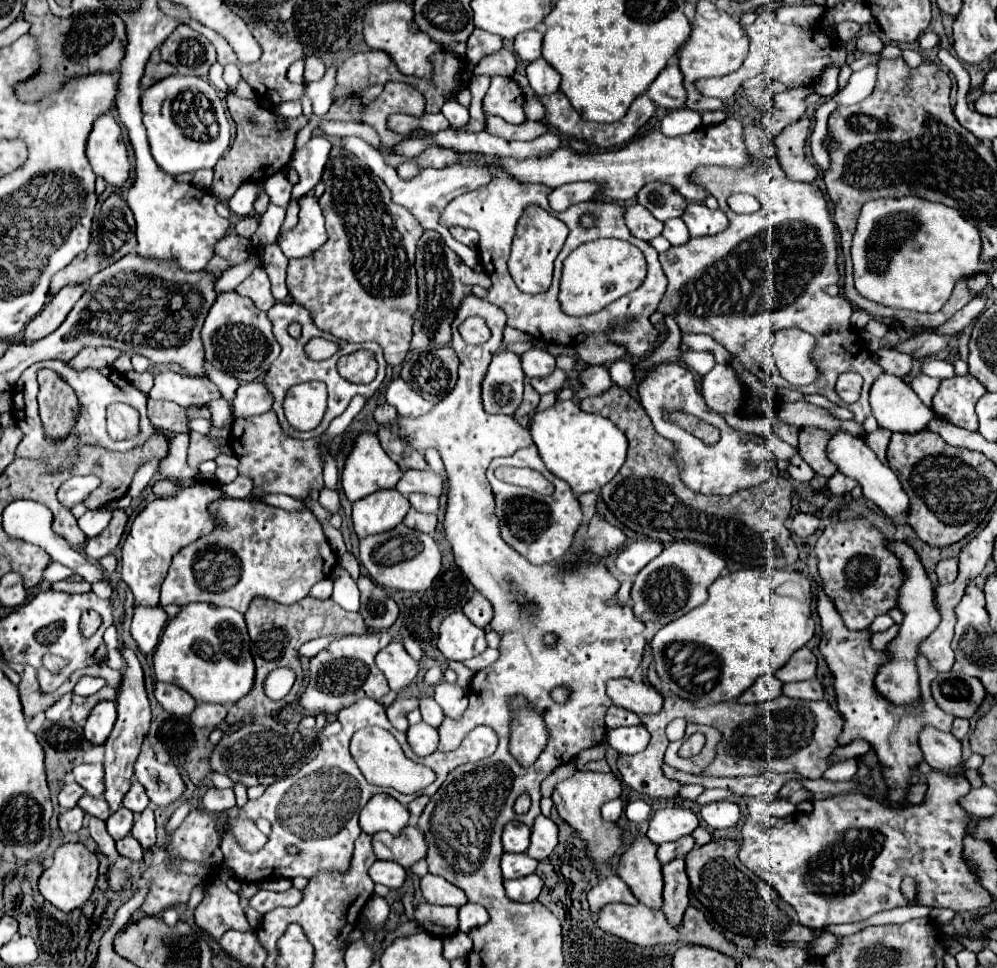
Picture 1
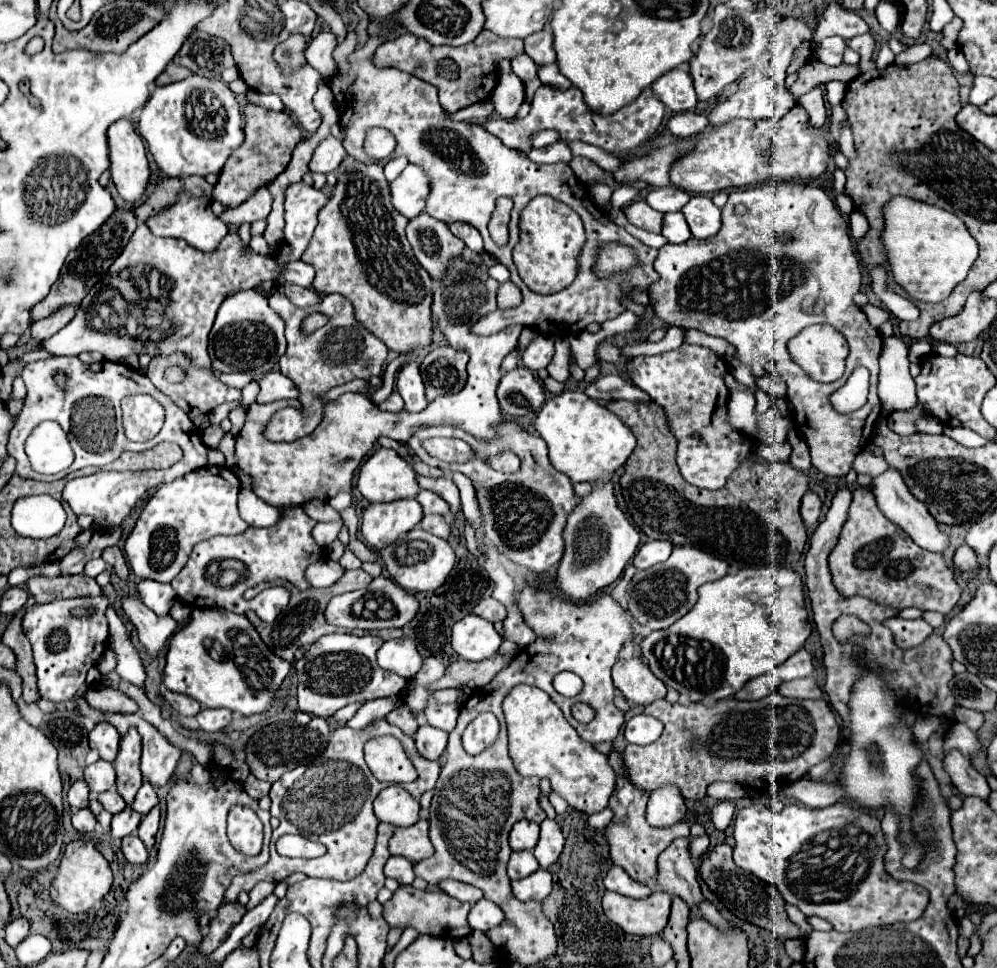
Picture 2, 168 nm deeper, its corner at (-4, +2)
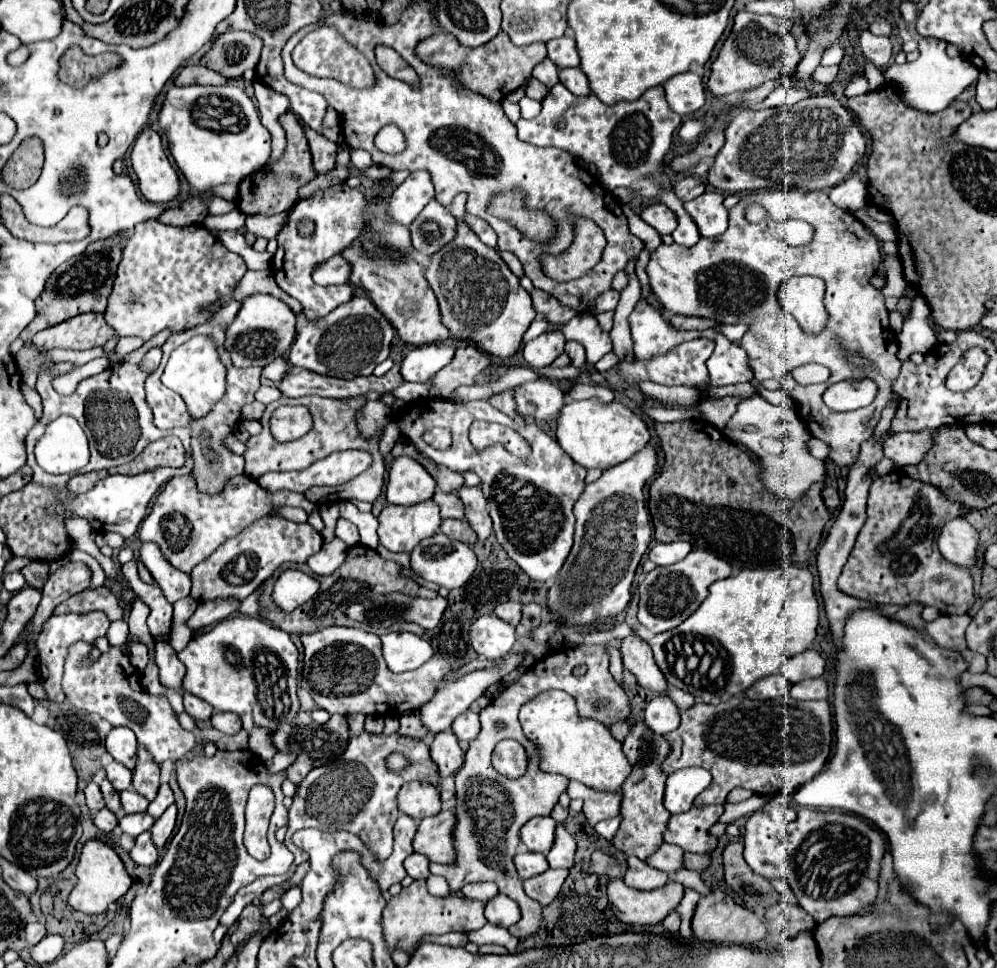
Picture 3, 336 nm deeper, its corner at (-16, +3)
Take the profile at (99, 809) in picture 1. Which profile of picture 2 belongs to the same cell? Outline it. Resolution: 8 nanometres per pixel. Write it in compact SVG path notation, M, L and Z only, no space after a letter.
M108 790L108 792L104 792L104 794L98 794L98 800L100 800L100 804L110 812L110 814L118 814L118 812L122 812L128 804L124 802L124 798L116 792L116 790Z

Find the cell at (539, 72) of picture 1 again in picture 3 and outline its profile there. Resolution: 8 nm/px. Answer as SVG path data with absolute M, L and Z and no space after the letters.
M574 67L574 69L560 69L558 79L560 79L562 85L566 85L576 95L588 95L590 93L588 79L578 67Z

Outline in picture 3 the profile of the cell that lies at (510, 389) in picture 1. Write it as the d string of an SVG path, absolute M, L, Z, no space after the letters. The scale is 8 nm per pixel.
M546 377L518 385L514 389L518 413L534 421L556 421L564 407L564 393Z

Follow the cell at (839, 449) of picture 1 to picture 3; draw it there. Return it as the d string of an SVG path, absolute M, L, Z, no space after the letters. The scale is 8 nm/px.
M962 517L944 523L938 535L938 549L950 563L962 565L966 569L976 567L976 547L978 533L976 529Z

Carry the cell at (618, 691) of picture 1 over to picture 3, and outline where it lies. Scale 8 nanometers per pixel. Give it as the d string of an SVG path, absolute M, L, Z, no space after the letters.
M626 637L622 639L620 653L624 667L636 677L642 689L650 689L654 693L666 693L668 689L666 677L664 673L660 673L652 657L652 649L644 641L640 641L638 637Z

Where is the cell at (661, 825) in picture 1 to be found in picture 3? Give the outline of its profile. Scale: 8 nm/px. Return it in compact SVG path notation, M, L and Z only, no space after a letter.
M686 767L672 773L666 781L666 795L664 807L676 815L684 813L692 807L696 795L710 785L710 773L700 767Z

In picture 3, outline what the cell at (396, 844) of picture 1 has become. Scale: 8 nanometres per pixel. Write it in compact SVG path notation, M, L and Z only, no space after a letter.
M440 811L434 817L422 819L418 825L412 847L416 853L426 855L434 863L452 863L456 859L452 847L452 829L454 829L454 813Z

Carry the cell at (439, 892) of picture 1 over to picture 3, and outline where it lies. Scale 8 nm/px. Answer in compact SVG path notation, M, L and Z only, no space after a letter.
M468 883L468 885L462 887L462 895L486 903L494 895L498 895L498 887L494 883Z

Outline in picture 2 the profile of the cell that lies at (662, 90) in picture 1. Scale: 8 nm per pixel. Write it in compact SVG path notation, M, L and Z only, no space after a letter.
M680 68L670 70L668 74L660 76L652 84L652 90L670 112L692 110L698 102L694 86L692 86L692 76Z

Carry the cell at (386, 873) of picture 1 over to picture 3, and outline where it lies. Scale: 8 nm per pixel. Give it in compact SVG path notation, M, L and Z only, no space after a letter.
M412 853L406 861L404 861L404 869L406 873L412 877L412 879L426 879L430 875L428 871L428 857L424 855L418 855L418 853Z

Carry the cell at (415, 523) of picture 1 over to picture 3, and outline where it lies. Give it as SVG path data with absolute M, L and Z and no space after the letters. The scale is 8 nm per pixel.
M442 519L440 531L444 535L448 535L450 539L458 539L458 541L462 541L466 545L474 545L478 541L476 533L472 531L468 521L464 521L464 519Z

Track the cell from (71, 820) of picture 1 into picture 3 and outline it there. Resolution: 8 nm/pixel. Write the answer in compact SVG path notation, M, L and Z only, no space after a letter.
M106 807L104 809L100 809L96 815L94 815L94 825L100 829L100 831L112 831L114 827L116 827L116 823L118 823L118 819L116 819L116 815L112 813L112 811L108 811Z

